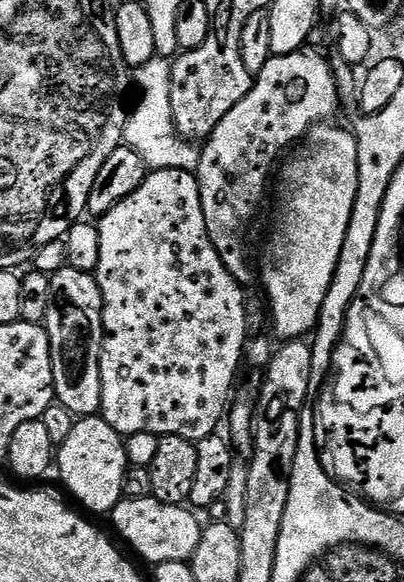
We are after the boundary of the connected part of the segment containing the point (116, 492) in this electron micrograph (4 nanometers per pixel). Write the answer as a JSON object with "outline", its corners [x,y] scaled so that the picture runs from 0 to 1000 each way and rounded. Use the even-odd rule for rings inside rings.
{"outline":[[[250,713],[186,720],[178,746],[168,746],[168,753],[158,753],[158,759],[141,765],[139,811],[141,804],[146,814],[153,816],[156,828],[163,830],[166,842],[215,873],[210,875],[215,881],[280,881],[282,873],[307,857],[304,838],[317,806],[307,753],[287,739],[277,739],[277,732],[267,732],[267,725],[255,722]]]}

